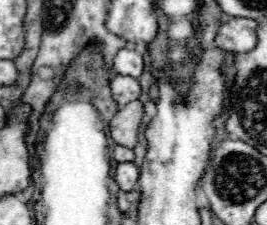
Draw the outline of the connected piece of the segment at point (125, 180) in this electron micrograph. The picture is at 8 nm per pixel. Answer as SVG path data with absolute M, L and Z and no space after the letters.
M123 162L115 170L115 180L123 192L131 192L137 188L139 180L139 168L133 162Z

